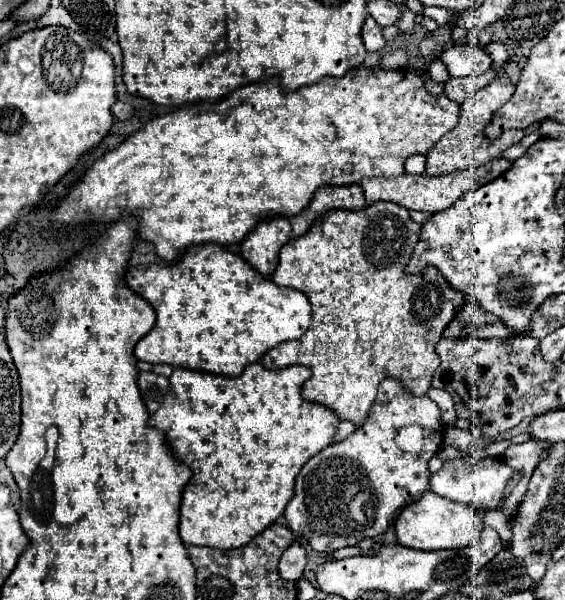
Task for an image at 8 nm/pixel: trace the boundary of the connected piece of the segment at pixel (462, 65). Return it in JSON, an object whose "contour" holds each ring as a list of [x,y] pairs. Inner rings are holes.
{"contour":[[[454,45],[446,49],[440,55],[440,59],[452,77],[482,75],[492,65],[492,59],[484,47],[470,47],[470,45]]]}

